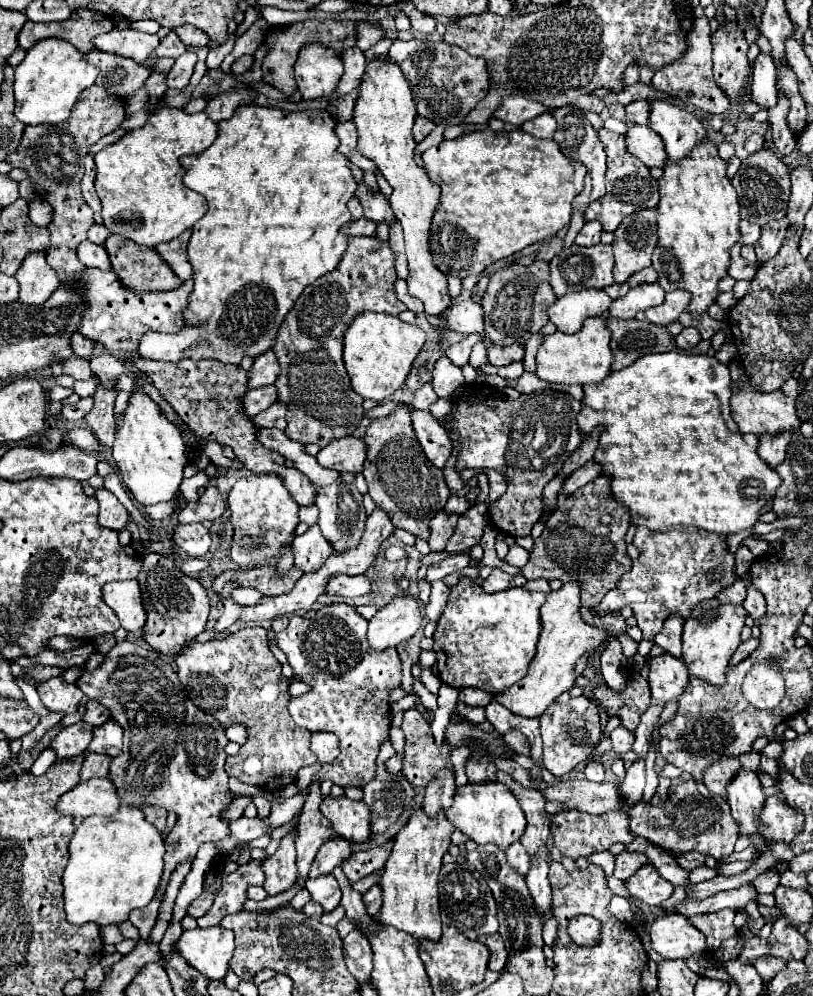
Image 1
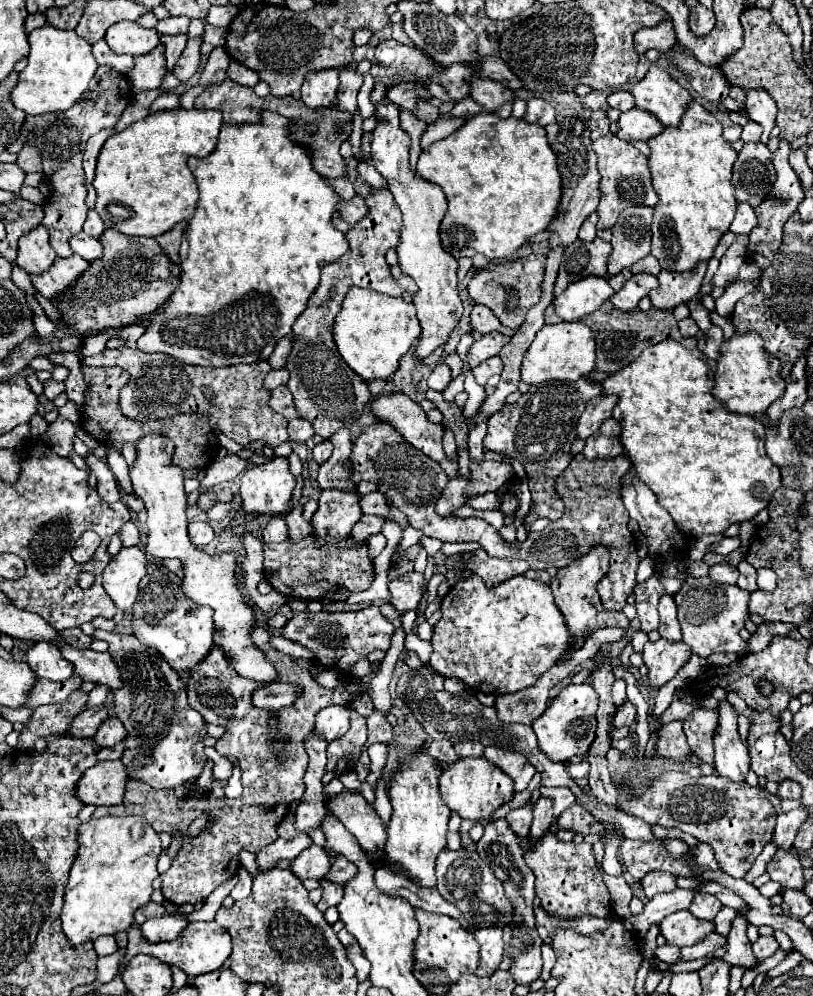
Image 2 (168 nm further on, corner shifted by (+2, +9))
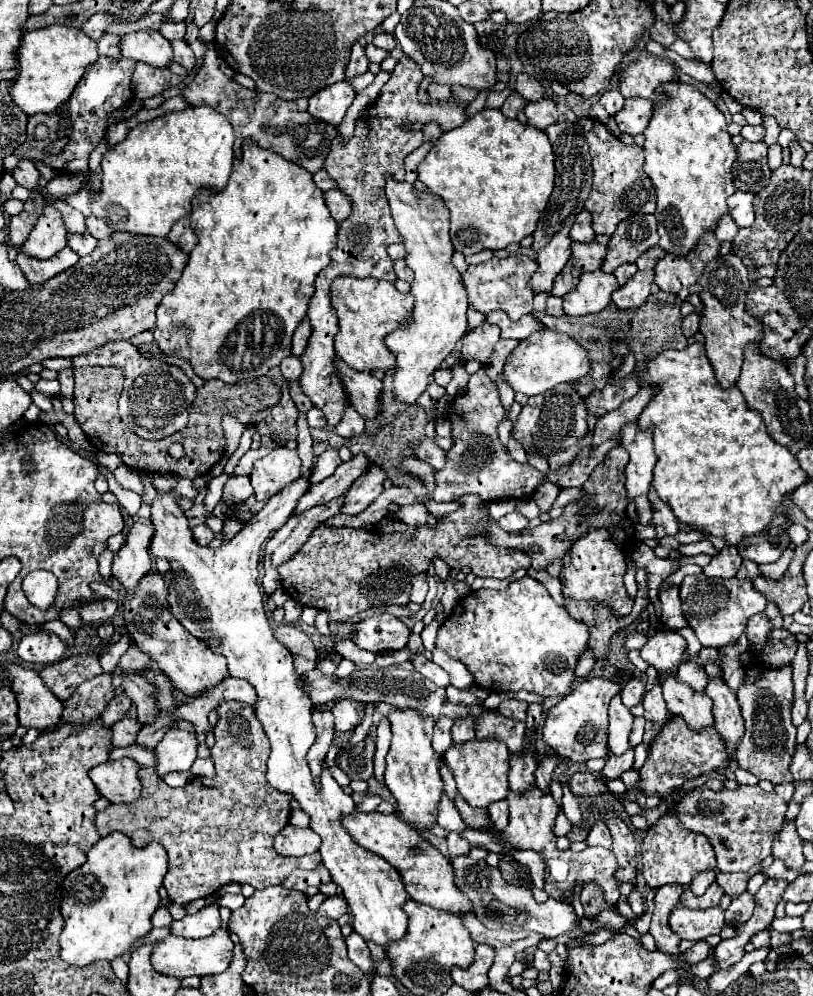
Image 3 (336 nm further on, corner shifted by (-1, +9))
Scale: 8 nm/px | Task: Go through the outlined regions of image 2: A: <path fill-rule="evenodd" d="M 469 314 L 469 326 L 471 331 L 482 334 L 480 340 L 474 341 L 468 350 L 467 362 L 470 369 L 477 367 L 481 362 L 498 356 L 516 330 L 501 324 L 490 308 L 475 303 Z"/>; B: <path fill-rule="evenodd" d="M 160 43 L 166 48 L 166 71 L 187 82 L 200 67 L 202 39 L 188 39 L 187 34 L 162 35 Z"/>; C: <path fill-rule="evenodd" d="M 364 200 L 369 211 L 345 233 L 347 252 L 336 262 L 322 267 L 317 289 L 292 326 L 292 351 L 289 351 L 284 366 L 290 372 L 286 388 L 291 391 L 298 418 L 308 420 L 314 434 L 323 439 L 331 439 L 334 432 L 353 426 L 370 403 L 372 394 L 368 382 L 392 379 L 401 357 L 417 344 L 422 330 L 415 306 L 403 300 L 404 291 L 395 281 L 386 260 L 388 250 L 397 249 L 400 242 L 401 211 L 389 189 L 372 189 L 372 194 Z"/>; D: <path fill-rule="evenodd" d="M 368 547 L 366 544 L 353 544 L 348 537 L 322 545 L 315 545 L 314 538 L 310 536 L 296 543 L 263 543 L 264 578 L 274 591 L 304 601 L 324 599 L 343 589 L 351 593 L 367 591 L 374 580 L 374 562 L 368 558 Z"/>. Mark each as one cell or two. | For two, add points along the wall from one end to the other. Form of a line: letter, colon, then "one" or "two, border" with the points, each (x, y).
A: two, border (483, 335), (495, 330), (505, 333), (510, 337)
B: two, border (188, 39), (178, 55), (172, 71)
C: two, border (401, 298), (352, 286), (334, 317), (331, 331), (336, 350), (367, 383)
D: one

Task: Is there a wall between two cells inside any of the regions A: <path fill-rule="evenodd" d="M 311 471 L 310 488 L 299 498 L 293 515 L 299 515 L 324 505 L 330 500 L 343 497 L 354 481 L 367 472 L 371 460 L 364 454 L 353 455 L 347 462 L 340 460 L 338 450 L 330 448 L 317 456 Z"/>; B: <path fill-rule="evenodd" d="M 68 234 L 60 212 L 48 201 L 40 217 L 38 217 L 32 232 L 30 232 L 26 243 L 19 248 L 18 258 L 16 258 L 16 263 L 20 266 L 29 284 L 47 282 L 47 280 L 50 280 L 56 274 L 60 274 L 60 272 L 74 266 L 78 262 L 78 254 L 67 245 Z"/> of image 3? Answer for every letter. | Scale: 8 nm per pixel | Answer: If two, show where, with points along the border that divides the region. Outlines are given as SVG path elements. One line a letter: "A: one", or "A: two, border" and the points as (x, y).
A: two, border (342, 461), (329, 476), (311, 485)
B: two, border (67, 245), (45, 259), (38, 259), (20, 251)

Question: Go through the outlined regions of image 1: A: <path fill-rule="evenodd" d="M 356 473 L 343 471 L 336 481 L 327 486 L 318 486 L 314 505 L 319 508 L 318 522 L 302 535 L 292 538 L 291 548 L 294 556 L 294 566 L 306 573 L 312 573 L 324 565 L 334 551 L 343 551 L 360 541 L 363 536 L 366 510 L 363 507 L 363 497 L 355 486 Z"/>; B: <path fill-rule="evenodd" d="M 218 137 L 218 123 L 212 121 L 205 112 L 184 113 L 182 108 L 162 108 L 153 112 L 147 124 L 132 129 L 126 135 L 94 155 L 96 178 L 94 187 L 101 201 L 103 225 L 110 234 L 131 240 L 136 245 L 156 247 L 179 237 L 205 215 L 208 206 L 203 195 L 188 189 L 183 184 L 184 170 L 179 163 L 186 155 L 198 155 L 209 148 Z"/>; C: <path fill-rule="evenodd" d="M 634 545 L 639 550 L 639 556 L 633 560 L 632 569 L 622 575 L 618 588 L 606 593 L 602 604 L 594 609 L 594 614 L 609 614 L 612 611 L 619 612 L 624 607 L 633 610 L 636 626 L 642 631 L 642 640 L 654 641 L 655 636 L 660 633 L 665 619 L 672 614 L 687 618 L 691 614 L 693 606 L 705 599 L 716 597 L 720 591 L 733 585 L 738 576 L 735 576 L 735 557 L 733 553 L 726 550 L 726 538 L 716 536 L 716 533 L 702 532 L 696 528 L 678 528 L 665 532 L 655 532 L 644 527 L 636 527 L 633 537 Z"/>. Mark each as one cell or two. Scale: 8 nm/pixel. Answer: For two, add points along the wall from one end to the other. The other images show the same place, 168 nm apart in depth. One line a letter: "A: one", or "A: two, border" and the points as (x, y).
A: two, border (318, 522), (320, 532), (334, 550)
B: one
C: one

